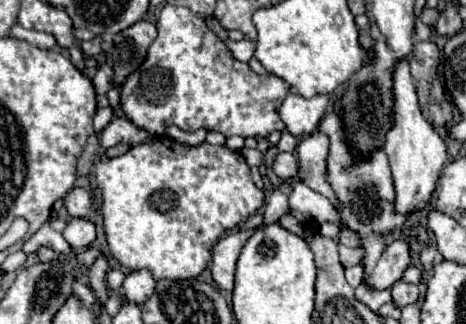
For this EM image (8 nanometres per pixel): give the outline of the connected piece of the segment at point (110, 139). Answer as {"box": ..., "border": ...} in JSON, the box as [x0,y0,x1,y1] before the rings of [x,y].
{"box":[100,116,152,150],"border":[[[120,116],[112,118],[110,124],[100,132],[100,144],[102,144],[104,150],[112,148],[112,146],[116,146],[120,142],[126,142],[126,144],[134,146],[134,144],[146,142],[150,138],[152,136],[146,130],[136,128],[128,118],[120,118]]]}

